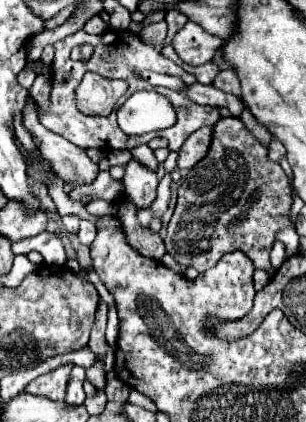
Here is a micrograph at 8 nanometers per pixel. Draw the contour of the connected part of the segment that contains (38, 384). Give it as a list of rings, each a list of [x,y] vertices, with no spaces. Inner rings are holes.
[[[61,364],[53,372],[47,372],[47,374],[35,378],[25,390],[41,394],[41,396],[47,396],[51,400],[65,400],[71,368],[73,368],[73,364]]]

